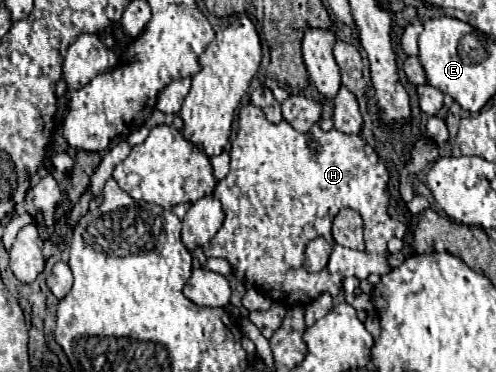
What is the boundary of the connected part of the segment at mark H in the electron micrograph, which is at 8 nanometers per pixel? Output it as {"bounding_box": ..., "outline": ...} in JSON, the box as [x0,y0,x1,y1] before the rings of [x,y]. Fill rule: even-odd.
{"bounding_box":[203,104,407,308],"outline":[[[253,104],[241,106],[237,120],[237,136],[231,142],[231,170],[223,180],[217,182],[213,190],[213,196],[219,198],[223,204],[225,222],[221,230],[215,234],[215,238],[203,248],[203,252],[207,256],[229,260],[235,268],[237,280],[251,280],[257,290],[261,290],[265,296],[269,296],[273,302],[285,308],[303,302],[309,304],[321,292],[329,292],[331,296],[335,296],[341,290],[341,280],[347,276],[357,276],[359,280],[363,280],[369,274],[383,276],[391,270],[387,264],[387,242],[395,236],[403,238],[407,226],[387,214],[388,182],[389,170],[385,162],[381,162],[377,152],[367,144],[363,136],[343,134],[339,130],[323,132],[319,124],[315,124],[309,132],[301,134],[295,128],[291,128],[291,124],[287,124],[285,120],[281,120],[279,124],[271,124],[261,112],[261,108]],[[311,142],[319,144],[317,152],[309,148]],[[341,208],[353,208],[361,214],[365,222],[365,252],[341,248],[335,244],[331,236],[331,224]],[[317,236],[323,236],[333,246],[333,252],[329,264],[321,272],[311,274],[303,268],[303,252],[307,242],[315,240]]]}

